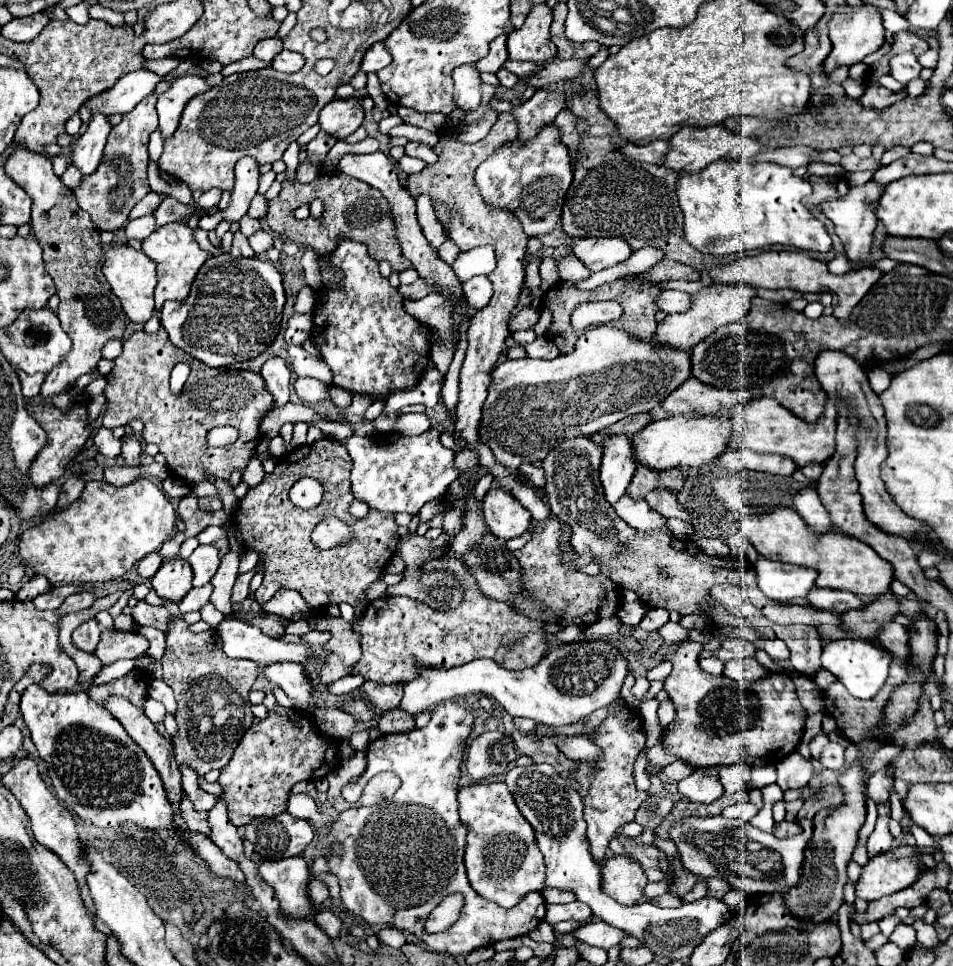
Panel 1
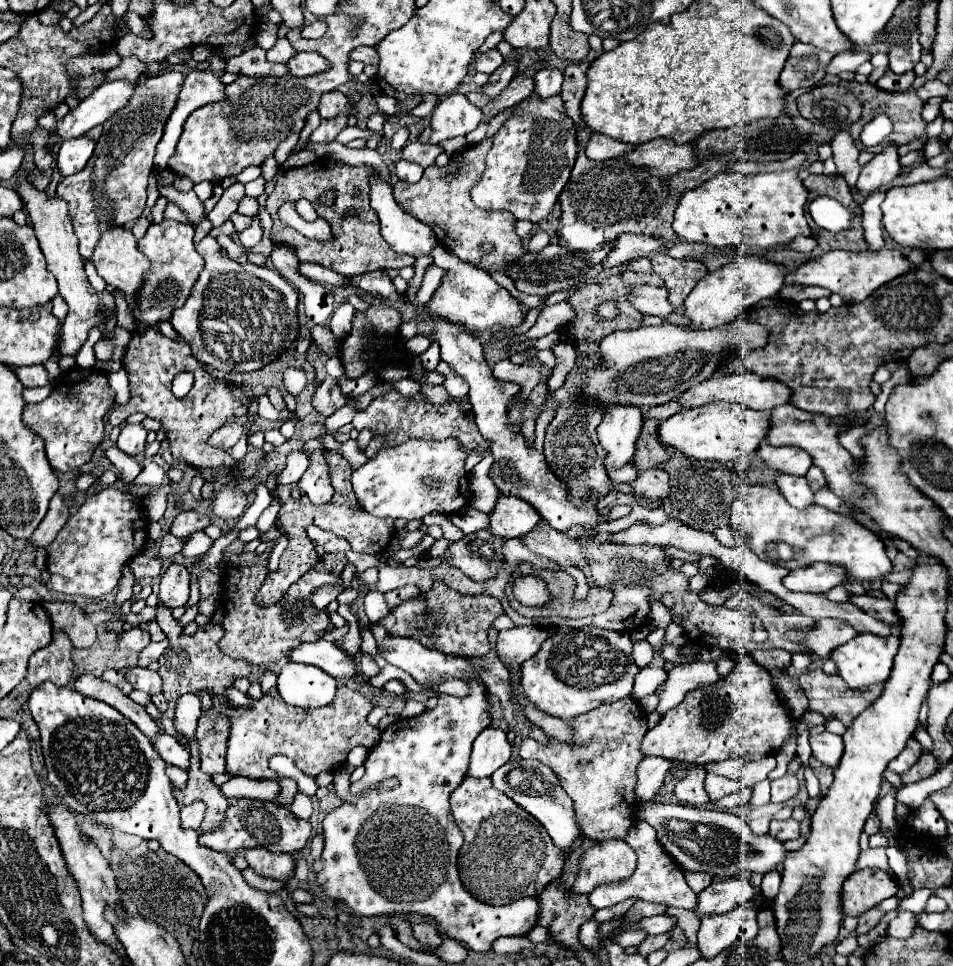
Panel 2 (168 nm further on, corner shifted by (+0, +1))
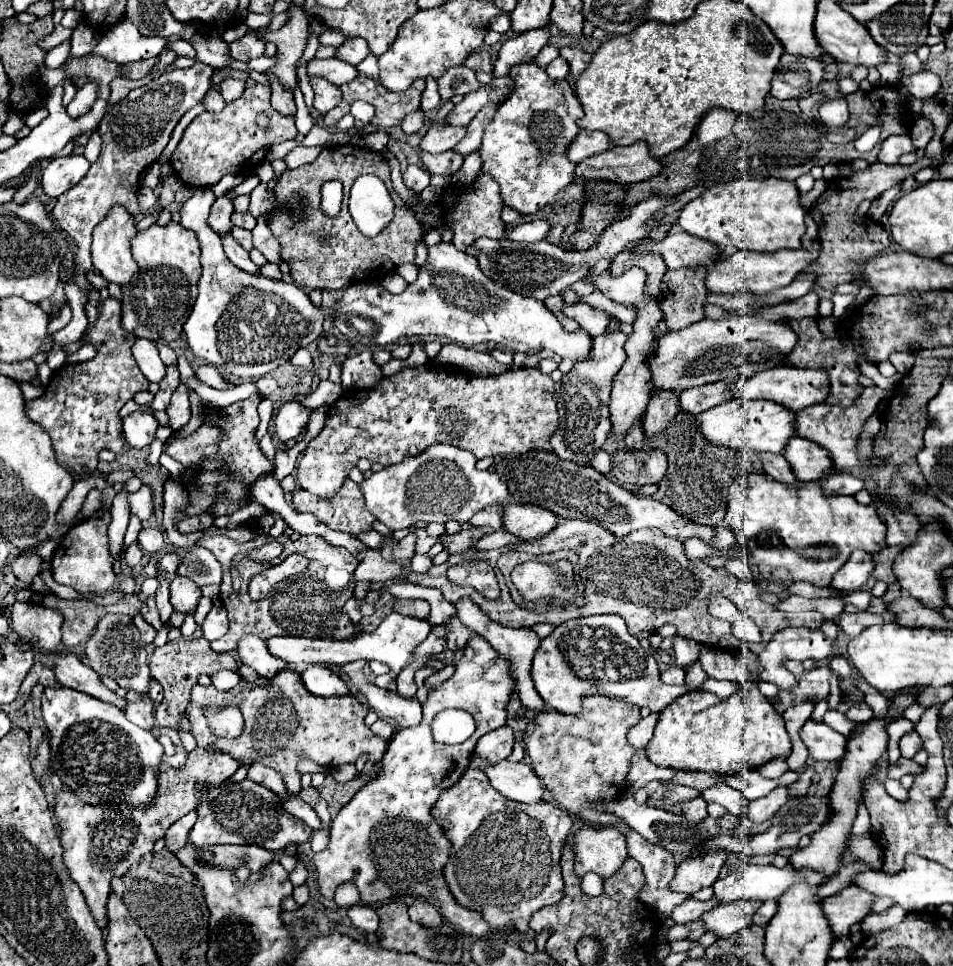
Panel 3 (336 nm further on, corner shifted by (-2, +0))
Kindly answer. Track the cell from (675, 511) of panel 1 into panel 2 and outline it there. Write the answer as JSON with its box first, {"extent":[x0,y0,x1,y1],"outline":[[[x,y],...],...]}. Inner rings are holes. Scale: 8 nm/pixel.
{"extent":[632,470,670,502],"outline":[[[646,470],[638,474],[638,478],[632,482],[632,488],[636,494],[660,502],[670,492],[670,478],[664,470]]]}

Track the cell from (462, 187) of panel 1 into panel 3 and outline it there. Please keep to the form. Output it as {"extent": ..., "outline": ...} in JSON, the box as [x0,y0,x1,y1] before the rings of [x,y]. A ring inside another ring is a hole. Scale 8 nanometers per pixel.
{"extent":[442,173,506,251],"outline":[[[480,173],[476,177],[476,181],[472,183],[472,187],[466,189],[454,189],[450,193],[446,193],[442,197],[444,209],[446,209],[446,223],[450,225],[450,229],[454,231],[454,247],[460,251],[466,251],[466,247],[472,245],[472,239],[476,237],[492,237],[492,239],[500,239],[504,237],[504,229],[506,223],[500,219],[500,209],[502,209],[502,199],[498,193],[498,185],[496,181],[488,175],[488,173]]]}

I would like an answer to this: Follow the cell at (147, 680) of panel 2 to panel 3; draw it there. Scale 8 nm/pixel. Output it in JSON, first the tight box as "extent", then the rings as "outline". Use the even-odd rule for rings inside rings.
{"extent":[86,613,150,693],"outline":[[[110,613],[104,615],[92,637],[86,641],[86,659],[88,665],[100,675],[100,677],[112,677],[120,687],[124,689],[134,689],[138,693],[148,691],[150,683],[150,669],[148,669],[148,653],[146,653],[146,643],[140,641],[140,633],[136,625],[132,623],[132,617],[128,615],[118,615]]]}

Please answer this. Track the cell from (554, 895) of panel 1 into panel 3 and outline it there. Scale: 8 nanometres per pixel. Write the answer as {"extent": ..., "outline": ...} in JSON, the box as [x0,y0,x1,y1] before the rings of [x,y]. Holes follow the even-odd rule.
{"extent":[572,825,628,879],"outline":[[[614,825],[580,827],[574,833],[572,849],[576,849],[574,873],[578,877],[584,877],[592,871],[602,879],[608,879],[620,869],[624,859],[628,859],[626,837]]]}

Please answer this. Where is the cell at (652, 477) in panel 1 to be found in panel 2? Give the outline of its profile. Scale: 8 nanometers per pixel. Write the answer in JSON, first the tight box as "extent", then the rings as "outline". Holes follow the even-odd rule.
{"extent":[632,420,672,472],"outline":[[[658,420],[644,422],[644,428],[636,442],[636,454],[632,458],[632,464],[636,466],[638,472],[648,468],[664,468],[666,462],[670,462],[672,458],[670,448],[662,448],[662,444],[658,444],[656,430],[658,430]]]}

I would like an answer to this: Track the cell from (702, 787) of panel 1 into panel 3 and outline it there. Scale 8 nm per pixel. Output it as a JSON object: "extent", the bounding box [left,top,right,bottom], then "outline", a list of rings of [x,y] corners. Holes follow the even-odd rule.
{"extent":[680,797,706,825],"outline":[[[696,797],[696,799],[690,799],[690,801],[686,801],[686,803],[682,803],[680,805],[680,809],[682,809],[682,815],[688,819],[688,823],[692,823],[692,825],[698,825],[700,821],[704,821],[706,819],[706,801],[702,799],[702,797]]]}

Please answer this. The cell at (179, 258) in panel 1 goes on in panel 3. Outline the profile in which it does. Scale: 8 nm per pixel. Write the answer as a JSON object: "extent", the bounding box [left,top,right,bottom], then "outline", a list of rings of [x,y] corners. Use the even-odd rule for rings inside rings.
{"extent":[122,221,202,343],"outline":[[[174,221],[164,227],[150,225],[132,239],[132,255],[140,271],[122,287],[122,327],[134,337],[172,343],[182,335],[182,325],[198,295],[196,283],[202,273],[198,239]]]}

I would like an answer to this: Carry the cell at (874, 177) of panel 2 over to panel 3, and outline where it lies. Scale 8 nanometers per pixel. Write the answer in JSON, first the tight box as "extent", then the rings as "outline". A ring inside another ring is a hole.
{"extent":[878,135,912,163],"outline":[[[890,135],[882,147],[880,147],[880,153],[878,153],[878,159],[882,163],[898,163],[898,157],[902,153],[908,153],[912,151],[912,139],[910,135]]]}

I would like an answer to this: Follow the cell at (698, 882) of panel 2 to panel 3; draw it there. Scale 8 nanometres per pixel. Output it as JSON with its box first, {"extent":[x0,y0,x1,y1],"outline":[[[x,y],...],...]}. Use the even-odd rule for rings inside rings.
{"extent":[670,851,728,893],"outline":[[[710,851],[706,857],[684,859],[676,867],[676,875],[670,881],[670,889],[680,893],[696,893],[702,887],[710,887],[720,873],[728,853],[726,851]]]}

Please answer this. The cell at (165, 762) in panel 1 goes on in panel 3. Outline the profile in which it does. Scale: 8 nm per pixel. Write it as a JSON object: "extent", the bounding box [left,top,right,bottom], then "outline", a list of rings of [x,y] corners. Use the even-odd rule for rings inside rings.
{"extent":[54,653,126,707],"outline":[[[54,653],[54,673],[56,673],[56,681],[62,687],[70,687],[82,693],[88,693],[104,703],[116,705],[116,707],[124,707],[126,699],[118,697],[116,693],[112,693],[110,689],[106,689],[100,681],[100,677],[88,667],[84,665],[74,653]]]}

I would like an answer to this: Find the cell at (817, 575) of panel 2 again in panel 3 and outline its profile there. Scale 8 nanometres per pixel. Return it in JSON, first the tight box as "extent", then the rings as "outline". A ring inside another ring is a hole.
{"extent":[832,549,874,593],"outline":[[[858,549],[844,563],[844,569],[840,569],[840,573],[836,573],[836,577],[832,579],[832,587],[838,589],[838,591],[846,591],[846,593],[856,591],[868,581],[872,571],[874,571],[872,555],[864,553],[862,549]]]}

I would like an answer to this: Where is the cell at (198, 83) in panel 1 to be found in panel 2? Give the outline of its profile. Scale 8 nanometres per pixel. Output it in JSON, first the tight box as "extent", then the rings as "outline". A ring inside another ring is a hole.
{"extent":[154,70,224,168],"outline":[[[192,70],[190,74],[184,76],[184,84],[180,88],[176,106],[164,126],[162,140],[158,142],[156,156],[154,156],[154,166],[156,168],[166,168],[168,158],[174,154],[178,138],[182,134],[182,126],[186,118],[200,106],[210,104],[210,102],[220,102],[224,100],[224,84],[220,78],[210,72],[210,70]]]}

